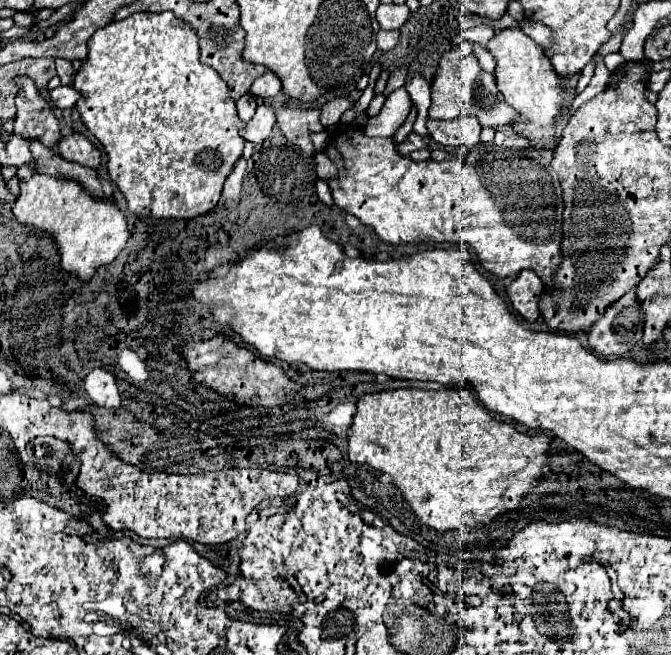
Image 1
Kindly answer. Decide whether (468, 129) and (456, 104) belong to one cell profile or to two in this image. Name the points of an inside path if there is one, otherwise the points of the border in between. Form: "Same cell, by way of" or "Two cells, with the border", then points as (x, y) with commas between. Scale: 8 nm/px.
Two cells, with the border (429, 118), (433, 120), (453, 121), (454, 119), (458, 119), (458, 117), (474, 116), (476, 117), (476, 119), (478, 119), (481, 126)

